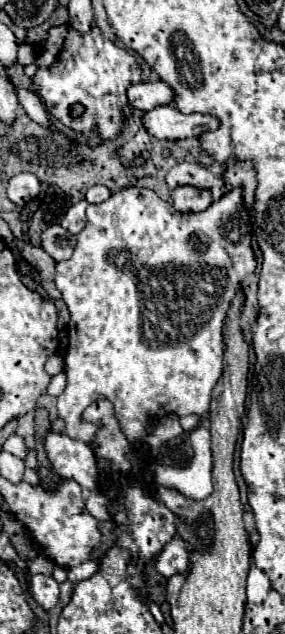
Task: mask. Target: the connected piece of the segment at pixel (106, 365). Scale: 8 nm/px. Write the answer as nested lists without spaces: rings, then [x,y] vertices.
[[[126,187],[124,191],[112,193],[110,199],[106,199],[104,203],[98,205],[88,205],[86,209],[88,215],[88,223],[86,227],[76,235],[76,247],[74,253],[68,261],[60,261],[56,263],[56,275],[54,275],[54,283],[56,289],[62,293],[62,299],[68,305],[70,311],[70,319],[74,325],[74,335],[70,335],[70,343],[68,343],[68,351],[66,351],[66,367],[64,373],[68,377],[66,389],[64,393],[58,397],[58,415],[66,421],[66,435],[72,439],[80,439],[84,443],[90,443],[90,439],[94,437],[96,429],[100,425],[96,423],[84,423],[82,421],[82,411],[94,403],[100,397],[106,397],[114,403],[116,409],[116,417],[120,421],[122,431],[126,433],[126,437],[130,439],[130,443],[140,445],[142,439],[146,437],[146,423],[148,419],[156,417],[160,419],[162,415],[168,415],[170,411],[176,415],[204,415],[210,407],[210,393],[212,387],[216,385],[216,381],[222,375],[222,325],[224,325],[224,317],[230,309],[232,299],[236,297],[236,293],[240,291],[242,283],[246,281],[248,275],[254,273],[256,269],[256,259],[250,247],[252,241],[252,225],[250,225],[250,215],[244,209],[242,203],[242,189],[234,189],[228,195],[224,195],[222,199],[214,201],[206,211],[202,213],[180,213],[174,209],[172,203],[162,201],[152,189],[144,189],[144,187]]]

